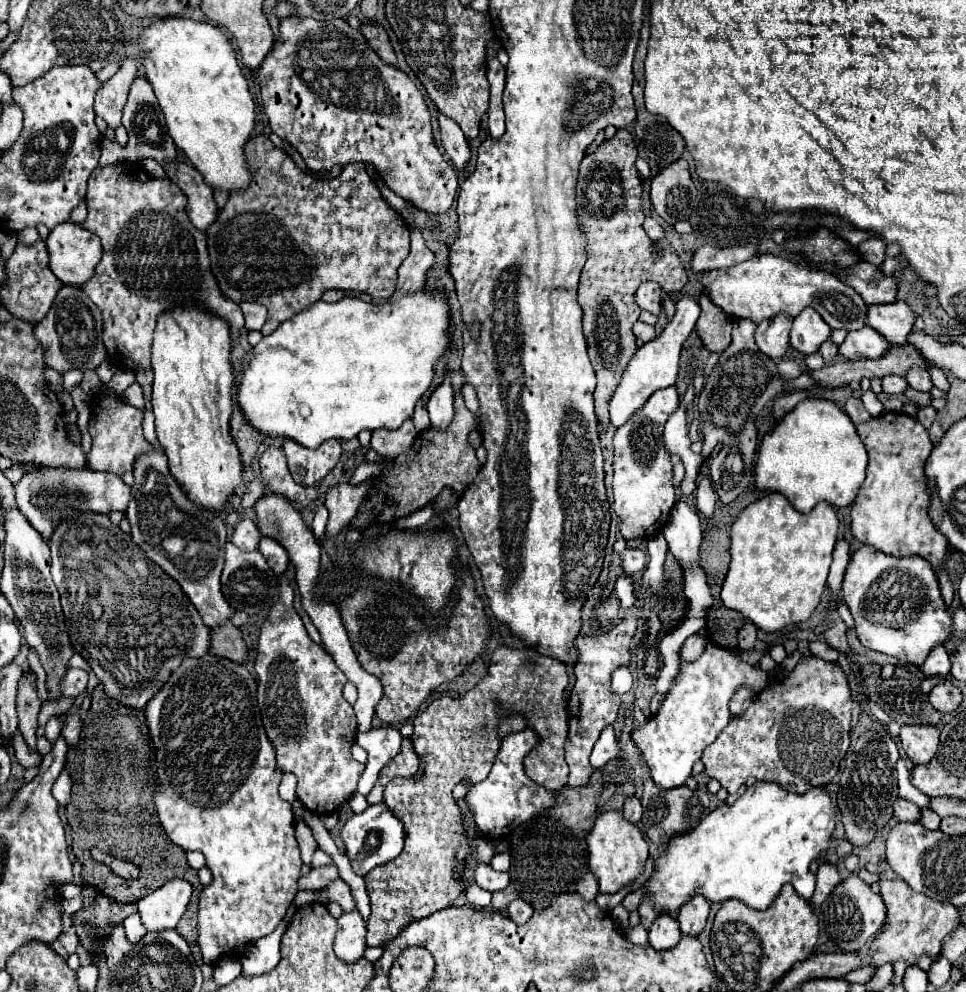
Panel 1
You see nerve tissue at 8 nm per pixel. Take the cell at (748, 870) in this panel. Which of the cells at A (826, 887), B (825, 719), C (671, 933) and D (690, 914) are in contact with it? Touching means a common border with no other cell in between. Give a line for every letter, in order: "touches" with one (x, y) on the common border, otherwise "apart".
A: touches (814, 887)
B: touches (788, 789)
C: touches (668, 913)
D: touches (689, 900)

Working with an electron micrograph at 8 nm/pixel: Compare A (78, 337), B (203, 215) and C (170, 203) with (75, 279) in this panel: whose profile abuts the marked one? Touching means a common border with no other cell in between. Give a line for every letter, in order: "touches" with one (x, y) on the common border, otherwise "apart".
A: touches (71, 285)
B: apart
C: touches (100, 250)

